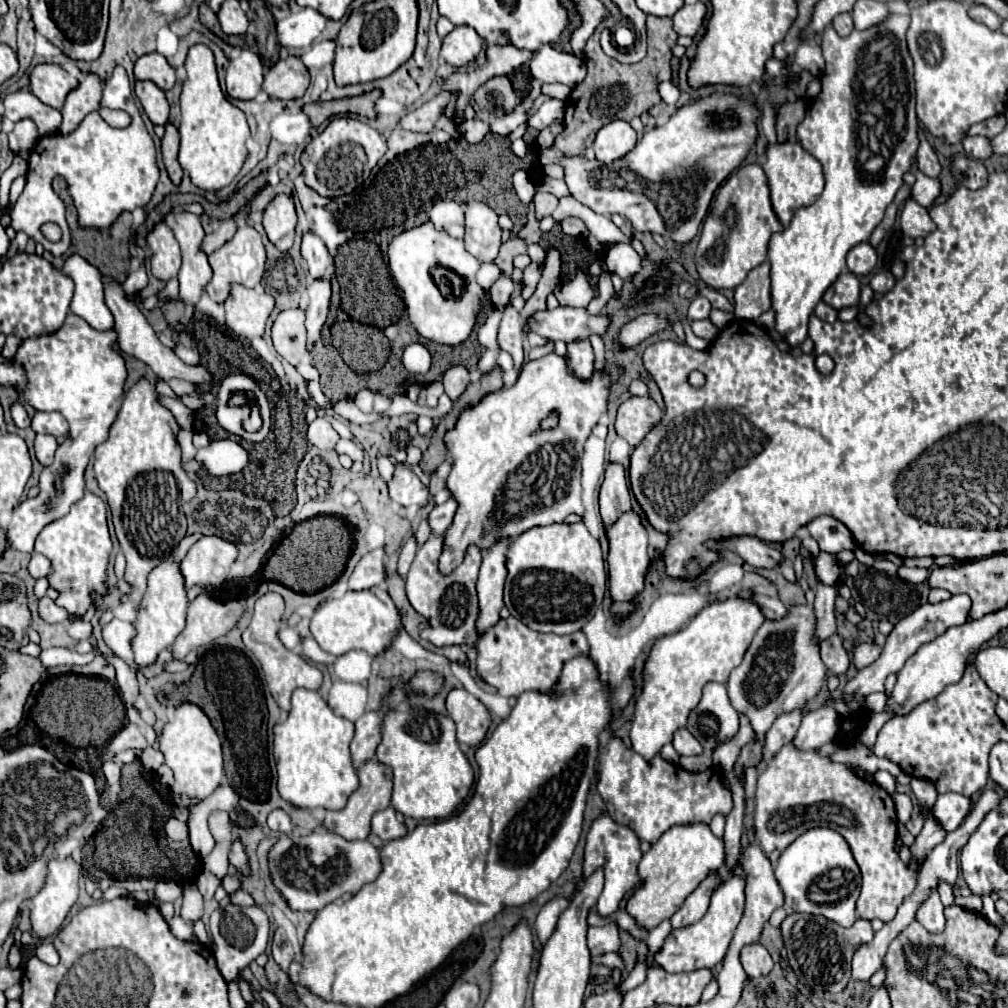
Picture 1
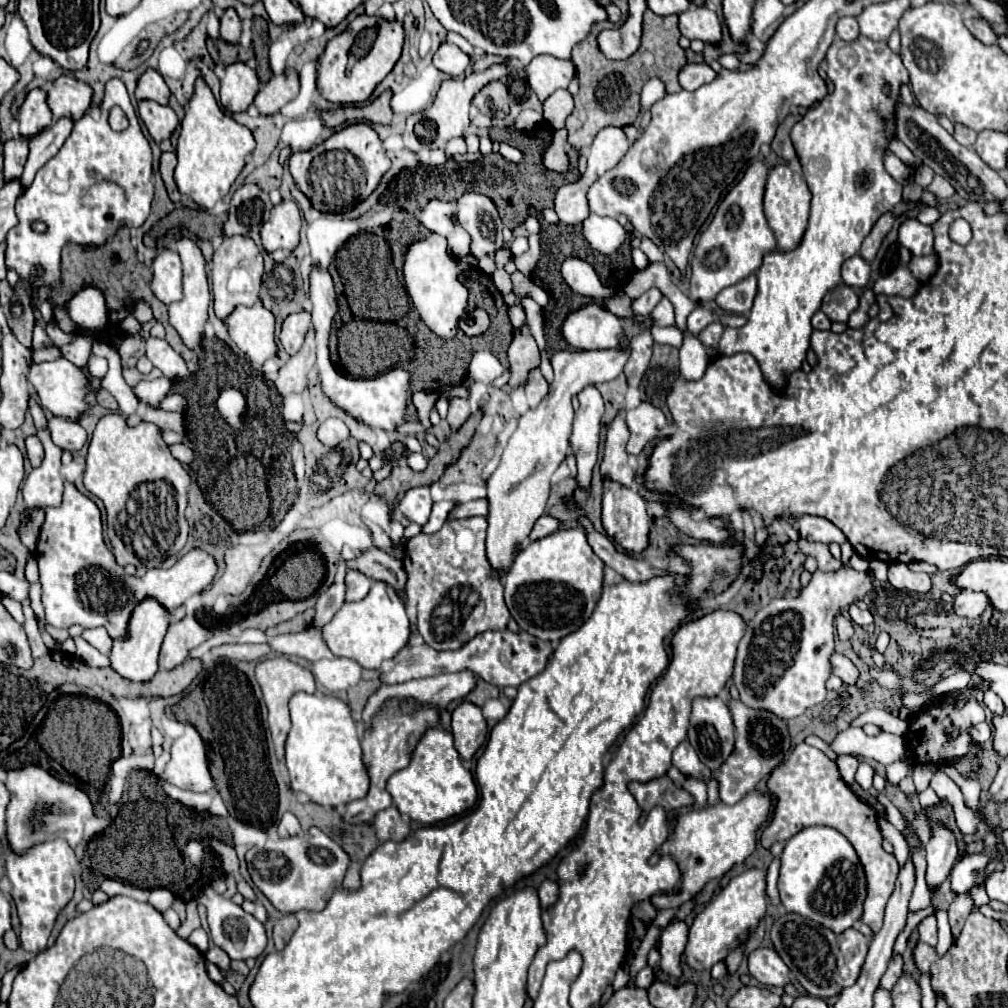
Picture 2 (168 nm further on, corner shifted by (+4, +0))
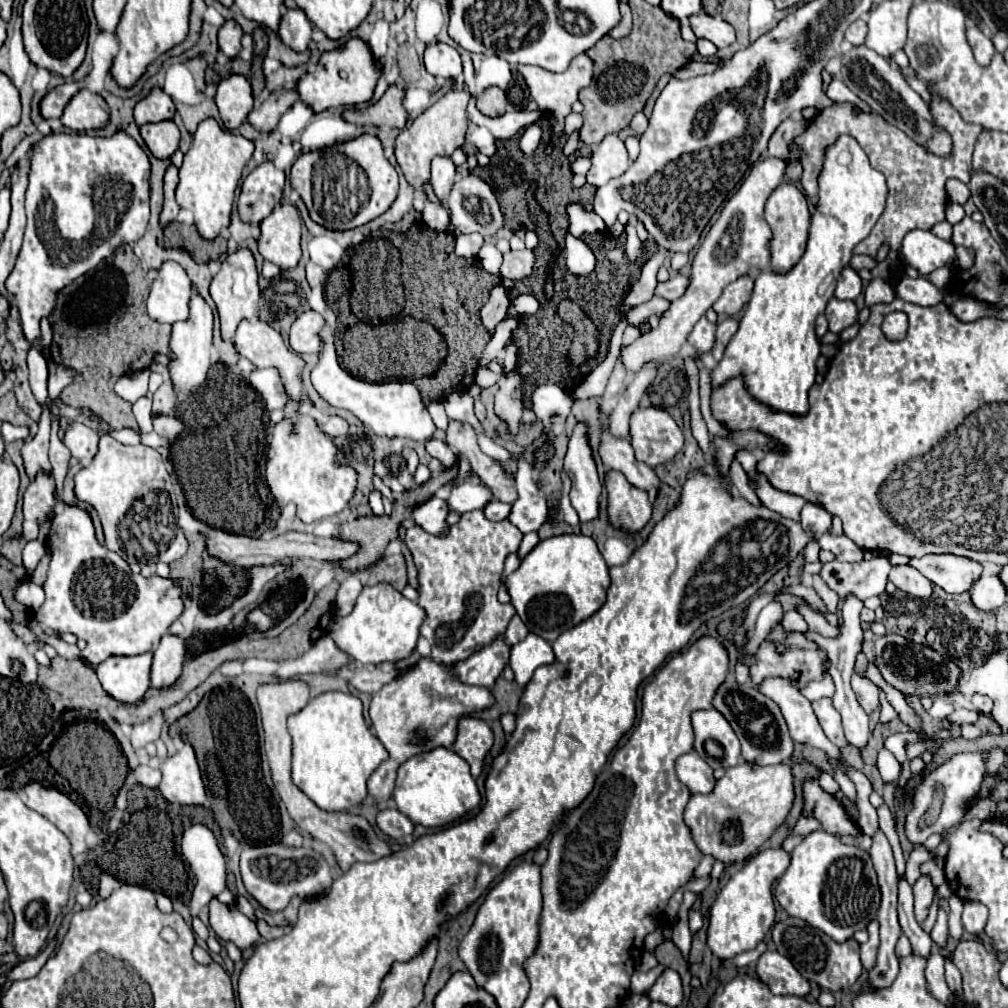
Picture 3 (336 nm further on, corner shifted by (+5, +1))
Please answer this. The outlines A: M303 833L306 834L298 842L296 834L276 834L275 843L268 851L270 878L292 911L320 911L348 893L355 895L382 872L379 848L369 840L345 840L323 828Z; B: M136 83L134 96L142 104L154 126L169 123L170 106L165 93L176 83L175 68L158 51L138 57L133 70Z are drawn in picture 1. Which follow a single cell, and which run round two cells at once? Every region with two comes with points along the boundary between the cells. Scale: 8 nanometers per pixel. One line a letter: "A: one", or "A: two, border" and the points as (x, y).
A: one
B: two, border (136, 81), (151, 81), (164, 93)

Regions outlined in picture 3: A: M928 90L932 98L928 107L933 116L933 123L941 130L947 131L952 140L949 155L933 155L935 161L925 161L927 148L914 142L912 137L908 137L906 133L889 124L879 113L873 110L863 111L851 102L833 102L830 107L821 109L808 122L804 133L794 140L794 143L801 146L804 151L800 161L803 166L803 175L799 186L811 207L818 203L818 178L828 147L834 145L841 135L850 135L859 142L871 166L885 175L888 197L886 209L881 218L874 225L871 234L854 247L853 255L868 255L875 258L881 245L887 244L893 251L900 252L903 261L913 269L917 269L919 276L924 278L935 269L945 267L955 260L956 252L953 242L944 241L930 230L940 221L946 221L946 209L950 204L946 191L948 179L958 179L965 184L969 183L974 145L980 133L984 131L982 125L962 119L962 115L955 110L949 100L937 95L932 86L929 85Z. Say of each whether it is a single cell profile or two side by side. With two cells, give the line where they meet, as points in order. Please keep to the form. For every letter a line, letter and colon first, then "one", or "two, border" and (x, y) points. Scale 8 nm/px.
A: two, border (929, 230), (921, 228), (911, 230), (902, 239), (900, 251)

